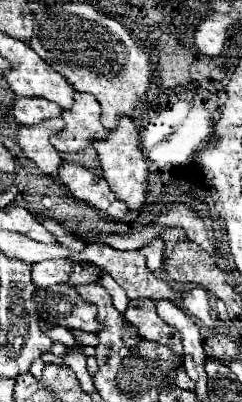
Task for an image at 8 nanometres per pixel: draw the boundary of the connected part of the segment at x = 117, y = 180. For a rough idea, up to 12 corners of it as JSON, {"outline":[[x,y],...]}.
{"outline":[[131,117],[93,147],[131,209],[145,203],[147,163]]}

